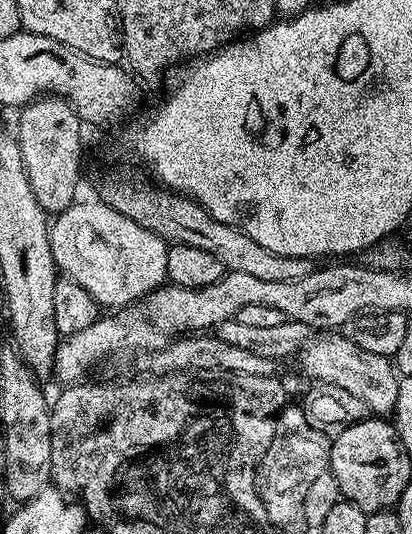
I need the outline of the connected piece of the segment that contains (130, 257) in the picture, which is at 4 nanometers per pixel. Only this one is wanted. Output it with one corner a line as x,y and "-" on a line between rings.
100,199
83,200
56,213
49,225
51,254
58,273
83,286
83,290
87,290
87,294
91,294
97,305
105,310
125,310
136,300
144,301
149,293
166,283
169,244
159,234
140,228
131,218
119,214
119,210
106,206

